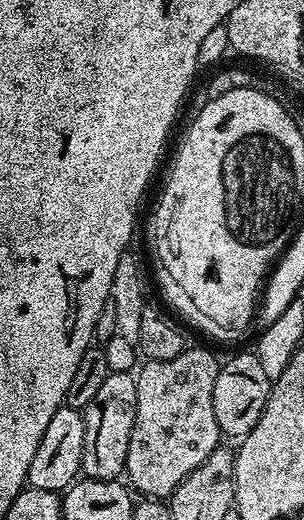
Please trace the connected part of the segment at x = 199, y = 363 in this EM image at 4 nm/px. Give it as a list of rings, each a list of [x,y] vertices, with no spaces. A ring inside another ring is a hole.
[[[187,347],[176,359],[147,360],[145,364],[136,373],[136,419],[124,473],[130,476],[143,498],[166,499],[214,449],[219,448],[220,434],[212,411],[212,387],[216,387],[220,361],[206,349]]]

